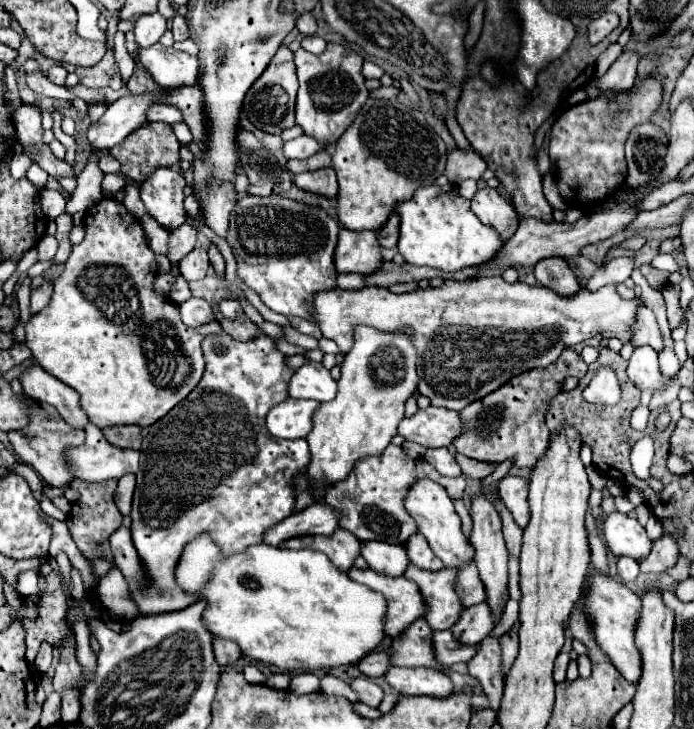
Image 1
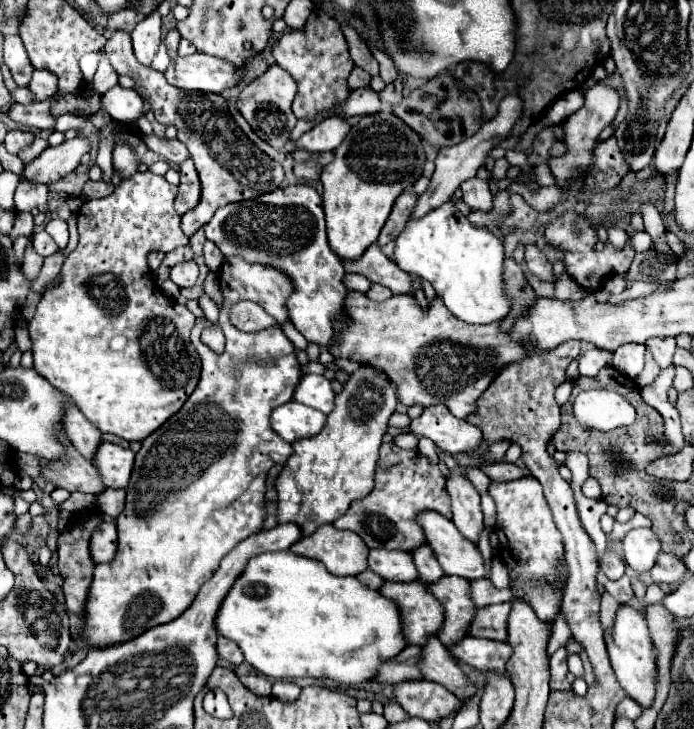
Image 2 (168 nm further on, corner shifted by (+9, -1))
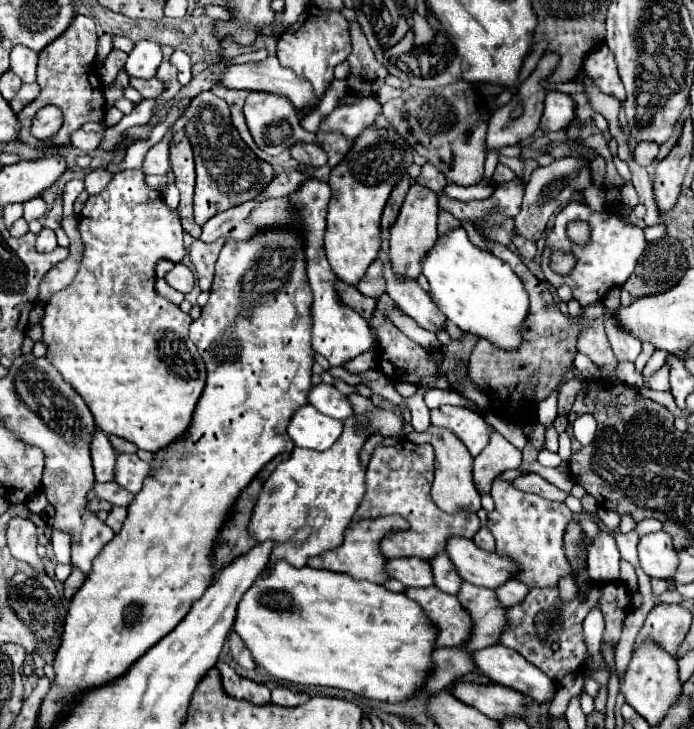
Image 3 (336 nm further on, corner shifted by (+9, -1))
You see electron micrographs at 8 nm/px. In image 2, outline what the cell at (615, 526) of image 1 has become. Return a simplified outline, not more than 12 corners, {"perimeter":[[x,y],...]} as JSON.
{"perimeter":[[650,528],[626,534],[626,564],[642,574],[660,554],[658,536]]}

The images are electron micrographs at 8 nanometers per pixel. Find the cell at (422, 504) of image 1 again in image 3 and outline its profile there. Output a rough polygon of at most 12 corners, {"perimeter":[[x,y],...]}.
{"perimeter":[[450,538],[446,554],[458,576],[498,588],[518,570],[510,558]]}

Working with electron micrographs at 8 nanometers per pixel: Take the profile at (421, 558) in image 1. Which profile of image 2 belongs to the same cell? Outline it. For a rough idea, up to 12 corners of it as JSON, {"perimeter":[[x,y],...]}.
{"perimeter":[[428,544],[412,552],[420,582],[434,584],[444,576]]}

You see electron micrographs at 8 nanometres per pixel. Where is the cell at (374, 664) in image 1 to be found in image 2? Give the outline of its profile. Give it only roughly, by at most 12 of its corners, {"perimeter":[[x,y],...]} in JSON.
{"perimeter":[[408,646],[382,664],[376,682],[422,680],[420,646]]}

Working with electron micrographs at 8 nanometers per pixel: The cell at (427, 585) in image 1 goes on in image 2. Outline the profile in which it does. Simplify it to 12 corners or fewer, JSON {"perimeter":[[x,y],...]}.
{"perimeter":[[444,576],[428,588],[446,610],[438,632],[450,648],[474,620],[470,582]]}

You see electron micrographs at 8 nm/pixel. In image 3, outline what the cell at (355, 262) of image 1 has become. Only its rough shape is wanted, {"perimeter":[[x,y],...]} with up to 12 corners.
{"perimeter":[[382,262],[386,294],[426,330],[444,328],[444,314],[416,280]]}

